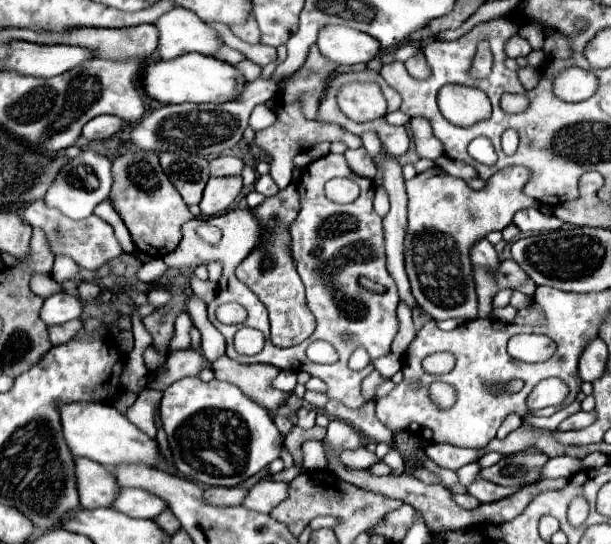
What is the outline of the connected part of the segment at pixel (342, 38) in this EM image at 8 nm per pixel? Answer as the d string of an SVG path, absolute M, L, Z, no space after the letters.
M326 26L318 36L320 52L340 66L368 64L378 52L380 42L370 34L352 30L348 26Z

